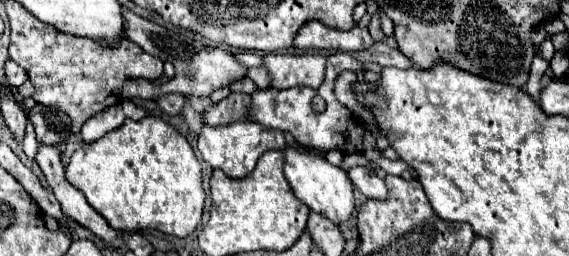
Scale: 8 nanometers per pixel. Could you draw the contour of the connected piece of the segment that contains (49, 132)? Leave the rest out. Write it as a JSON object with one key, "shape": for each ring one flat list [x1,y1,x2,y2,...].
{"shape":[[36,104,30,110,28,118,34,124,38,142,42,144,60,144,72,136,72,120,68,114,60,112,58,108]]}

